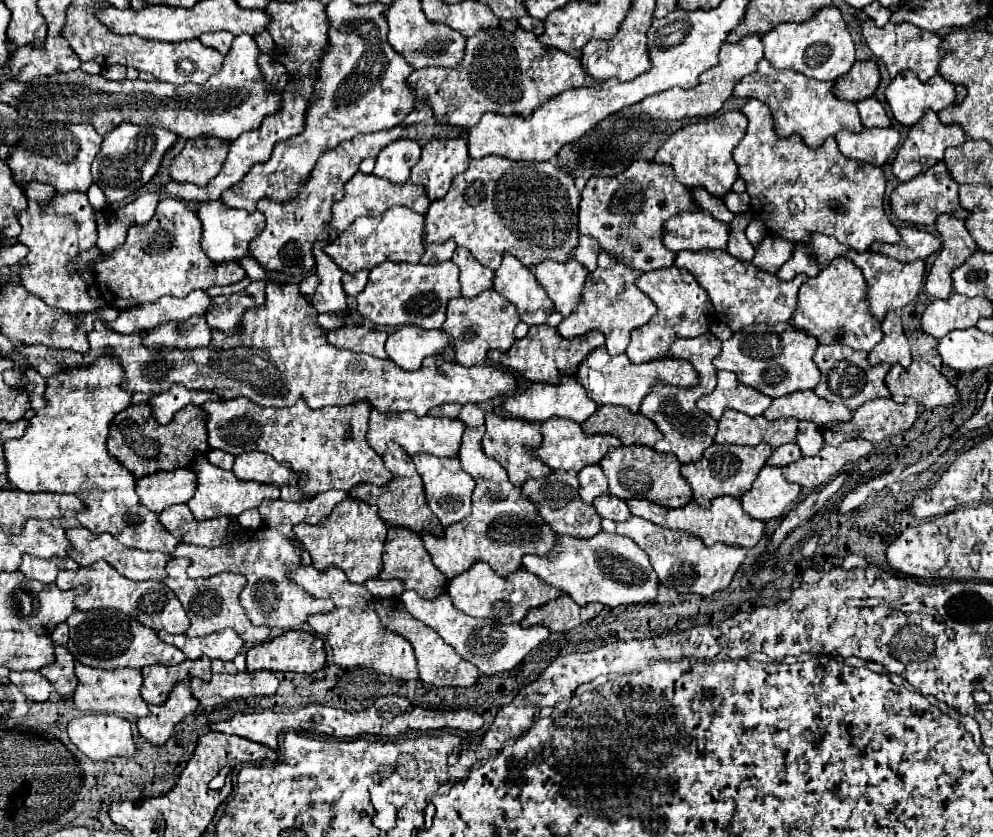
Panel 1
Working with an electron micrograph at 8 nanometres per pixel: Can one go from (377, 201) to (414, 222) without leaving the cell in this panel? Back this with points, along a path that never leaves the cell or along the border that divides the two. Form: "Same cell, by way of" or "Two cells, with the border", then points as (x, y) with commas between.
Two cells, with the border (335, 235), (344, 233), (345, 229), (348, 229), (349, 225), (360, 216), (381, 216), (394, 206), (403, 206), (412, 209), (414, 212), (424, 214)

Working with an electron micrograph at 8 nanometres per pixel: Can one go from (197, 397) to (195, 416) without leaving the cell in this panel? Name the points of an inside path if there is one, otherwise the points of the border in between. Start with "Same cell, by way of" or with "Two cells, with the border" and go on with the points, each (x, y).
Two cells, with the border (148, 402), (152, 405), (155, 419), (160, 424), (171, 423), (174, 416), (182, 408), (187, 407), (187, 405), (203, 406)

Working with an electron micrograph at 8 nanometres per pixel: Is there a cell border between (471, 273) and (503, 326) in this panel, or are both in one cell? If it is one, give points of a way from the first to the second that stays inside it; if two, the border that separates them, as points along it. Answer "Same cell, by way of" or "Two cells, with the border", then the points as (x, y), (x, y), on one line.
Two cells, with the border (461, 296), (473, 298), (483, 293), (483, 291), (493, 289)

